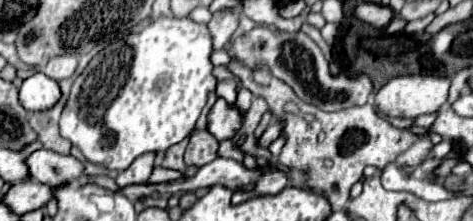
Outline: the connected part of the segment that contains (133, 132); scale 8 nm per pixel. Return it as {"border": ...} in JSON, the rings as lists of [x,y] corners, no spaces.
{"border":[[[159,17],[139,33],[129,33],[107,45],[89,61],[85,71],[77,75],[61,113],[61,135],[77,145],[87,161],[99,163],[107,169],[125,171],[143,153],[155,153],[157,159],[163,159],[169,147],[191,135],[207,103],[207,95],[215,91],[217,79],[213,77],[211,53],[213,39],[209,27],[187,17]]]}

